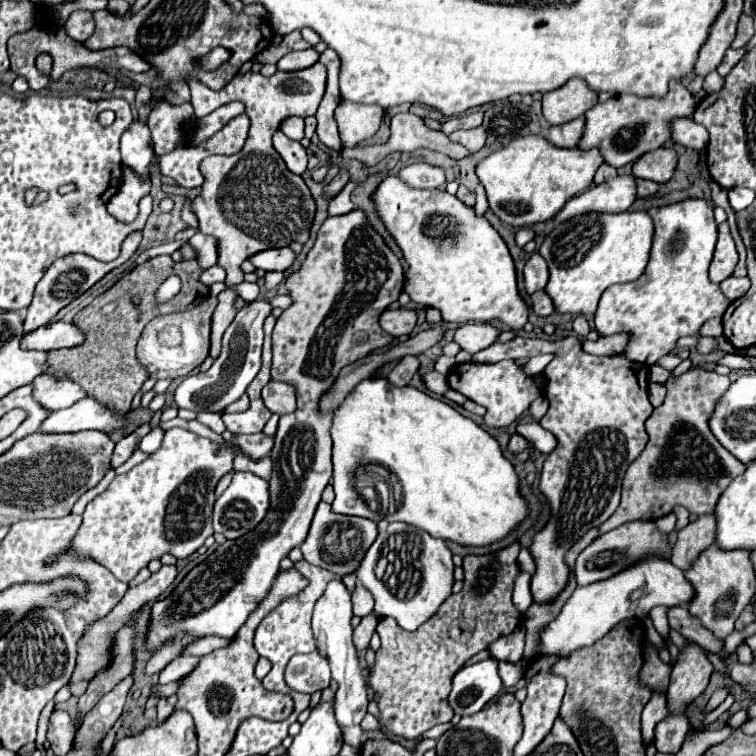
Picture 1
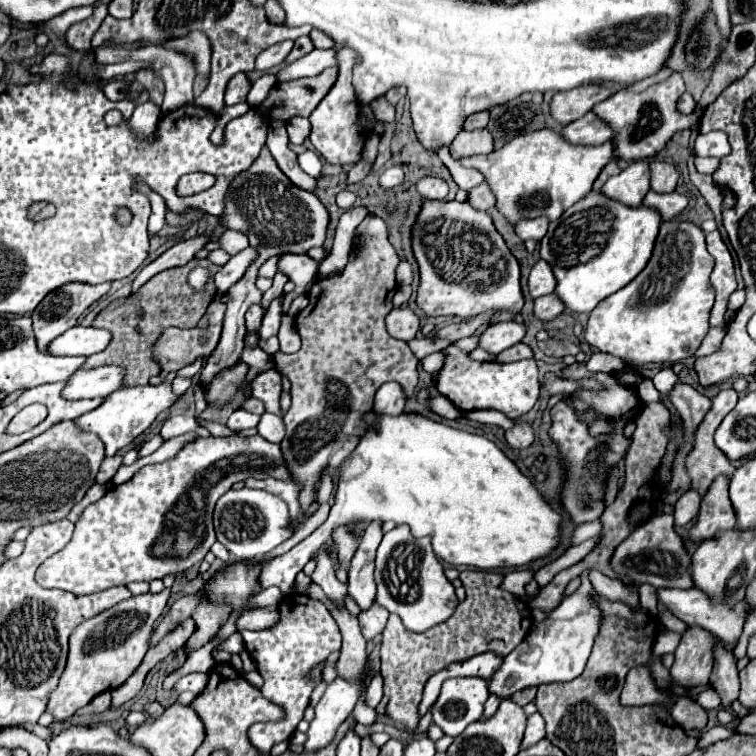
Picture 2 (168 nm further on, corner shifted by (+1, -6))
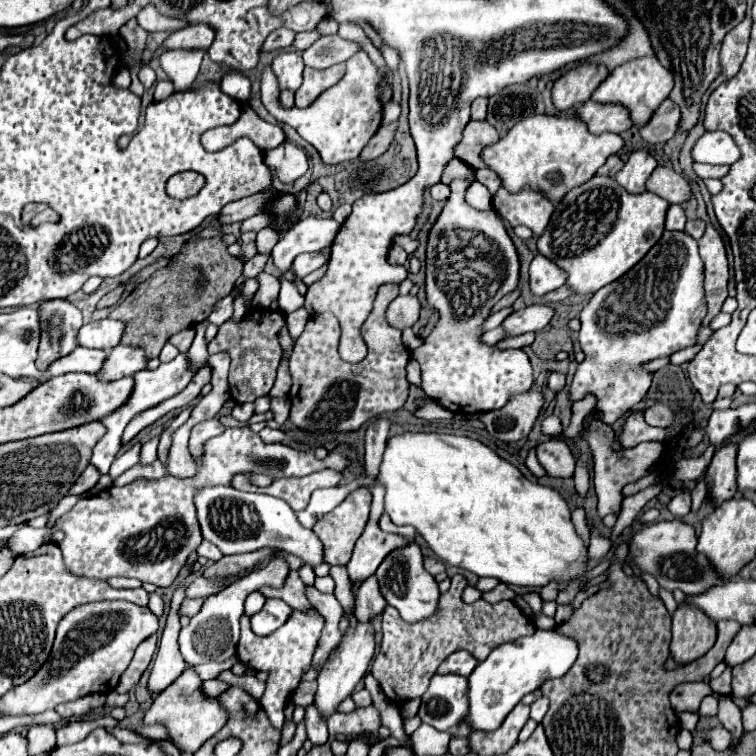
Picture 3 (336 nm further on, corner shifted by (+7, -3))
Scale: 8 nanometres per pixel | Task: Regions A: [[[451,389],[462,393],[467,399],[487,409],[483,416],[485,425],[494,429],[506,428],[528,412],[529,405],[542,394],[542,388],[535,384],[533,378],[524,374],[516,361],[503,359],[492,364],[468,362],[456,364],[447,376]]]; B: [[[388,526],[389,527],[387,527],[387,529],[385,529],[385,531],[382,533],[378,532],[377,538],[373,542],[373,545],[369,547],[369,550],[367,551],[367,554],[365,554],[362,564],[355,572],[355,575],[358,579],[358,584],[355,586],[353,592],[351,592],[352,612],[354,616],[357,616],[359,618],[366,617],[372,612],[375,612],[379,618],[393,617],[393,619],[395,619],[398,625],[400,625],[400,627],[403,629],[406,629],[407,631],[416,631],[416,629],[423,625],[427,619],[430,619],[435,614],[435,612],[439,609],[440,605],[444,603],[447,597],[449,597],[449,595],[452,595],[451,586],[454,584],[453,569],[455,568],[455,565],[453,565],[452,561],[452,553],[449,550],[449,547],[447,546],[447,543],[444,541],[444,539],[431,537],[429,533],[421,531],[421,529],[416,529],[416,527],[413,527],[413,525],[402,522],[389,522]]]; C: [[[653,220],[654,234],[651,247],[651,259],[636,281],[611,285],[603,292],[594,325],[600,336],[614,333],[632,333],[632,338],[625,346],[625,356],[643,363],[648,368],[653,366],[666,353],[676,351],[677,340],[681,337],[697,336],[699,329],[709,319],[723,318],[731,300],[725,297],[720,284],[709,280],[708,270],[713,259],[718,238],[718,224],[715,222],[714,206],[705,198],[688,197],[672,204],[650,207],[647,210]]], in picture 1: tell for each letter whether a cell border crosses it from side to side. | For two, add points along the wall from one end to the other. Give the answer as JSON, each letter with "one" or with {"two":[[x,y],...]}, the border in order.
{"A":"one","B":{"two":[[358,584],[371,595],[374,611]]},"C":"one"}

